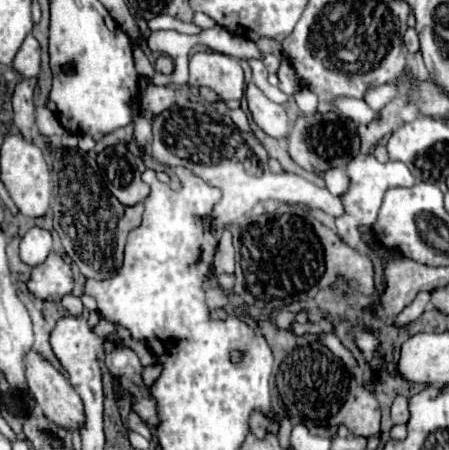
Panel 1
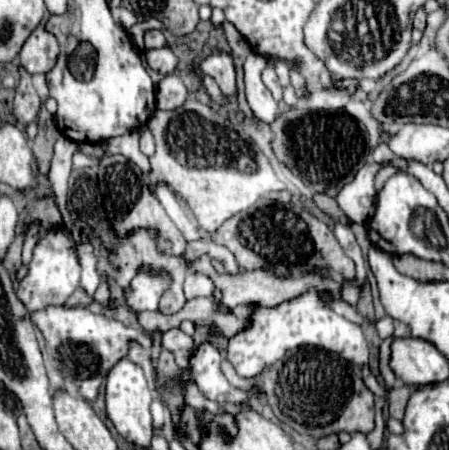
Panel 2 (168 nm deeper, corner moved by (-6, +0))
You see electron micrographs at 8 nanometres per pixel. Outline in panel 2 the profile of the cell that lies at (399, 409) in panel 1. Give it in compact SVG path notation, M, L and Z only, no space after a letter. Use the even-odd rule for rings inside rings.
M402 385L402 387L394 387L390 393L388 393L388 405L390 405L390 417L394 419L402 419L404 417L404 407L410 399L410 387Z

